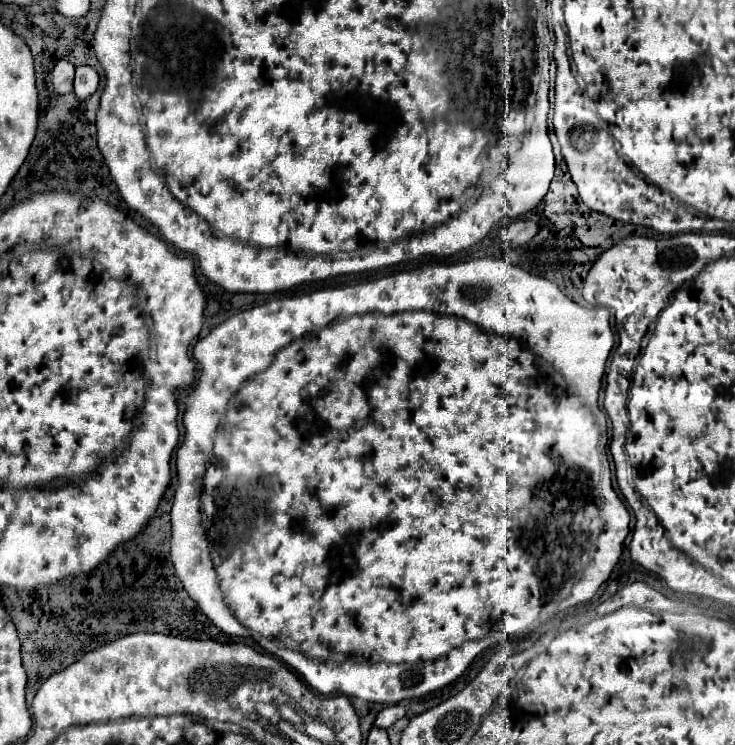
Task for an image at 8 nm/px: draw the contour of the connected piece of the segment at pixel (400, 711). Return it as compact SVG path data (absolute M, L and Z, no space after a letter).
M394 704L394 706L386 706L384 710L380 710L378 712L378 716L376 716L376 726L378 728L388 728L388 726L392 726L396 720L400 720L402 716L406 714L406 708L402 706L402 704Z

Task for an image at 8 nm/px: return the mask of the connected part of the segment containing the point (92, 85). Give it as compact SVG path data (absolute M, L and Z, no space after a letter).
M78 66L76 68L76 78L74 78L74 94L78 98L88 98L90 94L96 92L100 84L100 76L92 66Z

